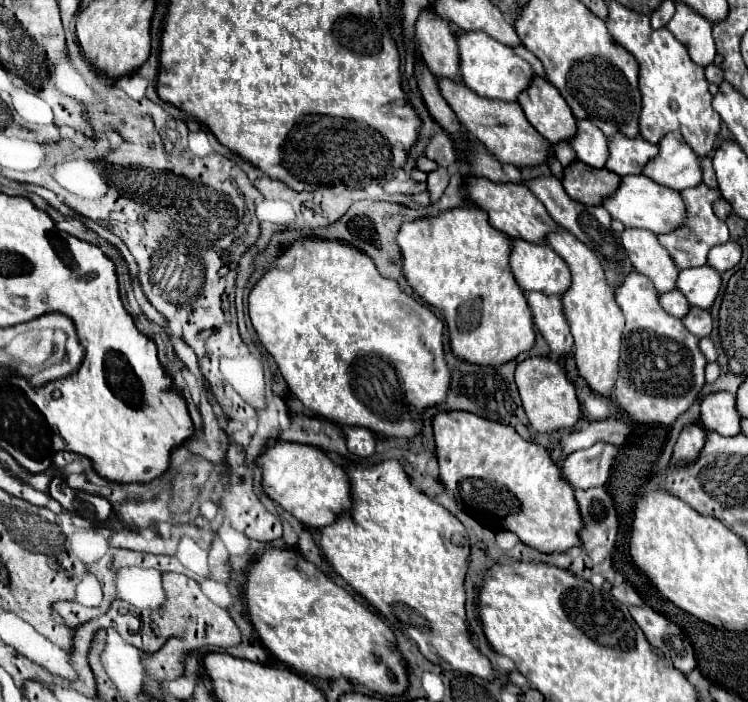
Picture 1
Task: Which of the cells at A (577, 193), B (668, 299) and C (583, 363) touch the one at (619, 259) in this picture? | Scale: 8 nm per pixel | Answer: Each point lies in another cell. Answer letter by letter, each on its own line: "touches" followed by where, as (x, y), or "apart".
A: touches (574, 199)
B: apart
C: touches (591, 252)

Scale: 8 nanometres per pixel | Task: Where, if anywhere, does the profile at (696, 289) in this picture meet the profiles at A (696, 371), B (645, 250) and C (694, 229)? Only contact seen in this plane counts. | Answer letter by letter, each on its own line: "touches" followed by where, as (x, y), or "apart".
A: apart
B: touches (677, 279)
C: touches (692, 267)

